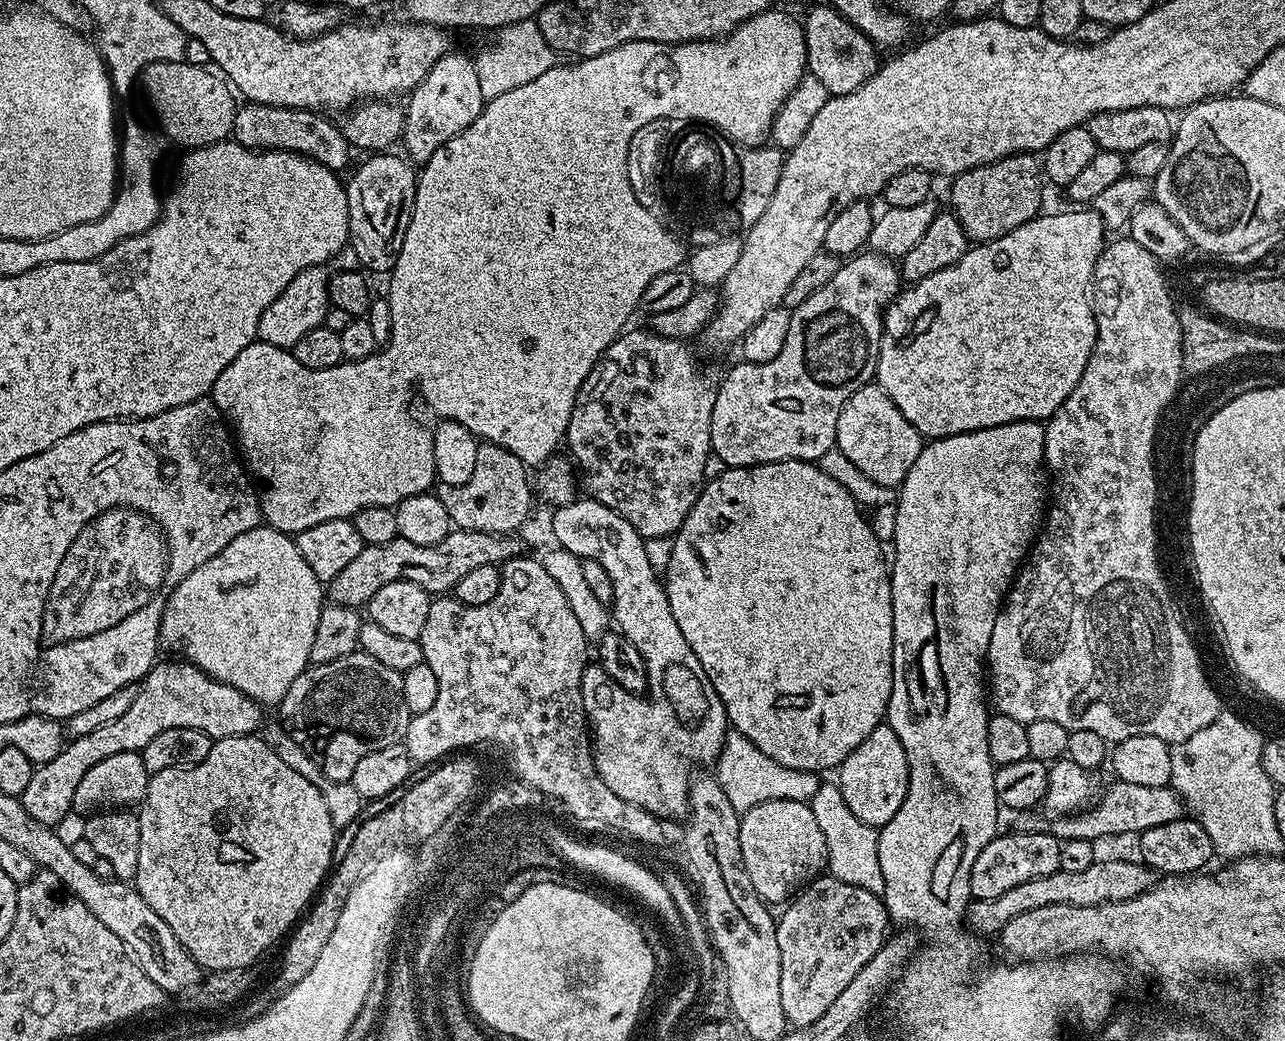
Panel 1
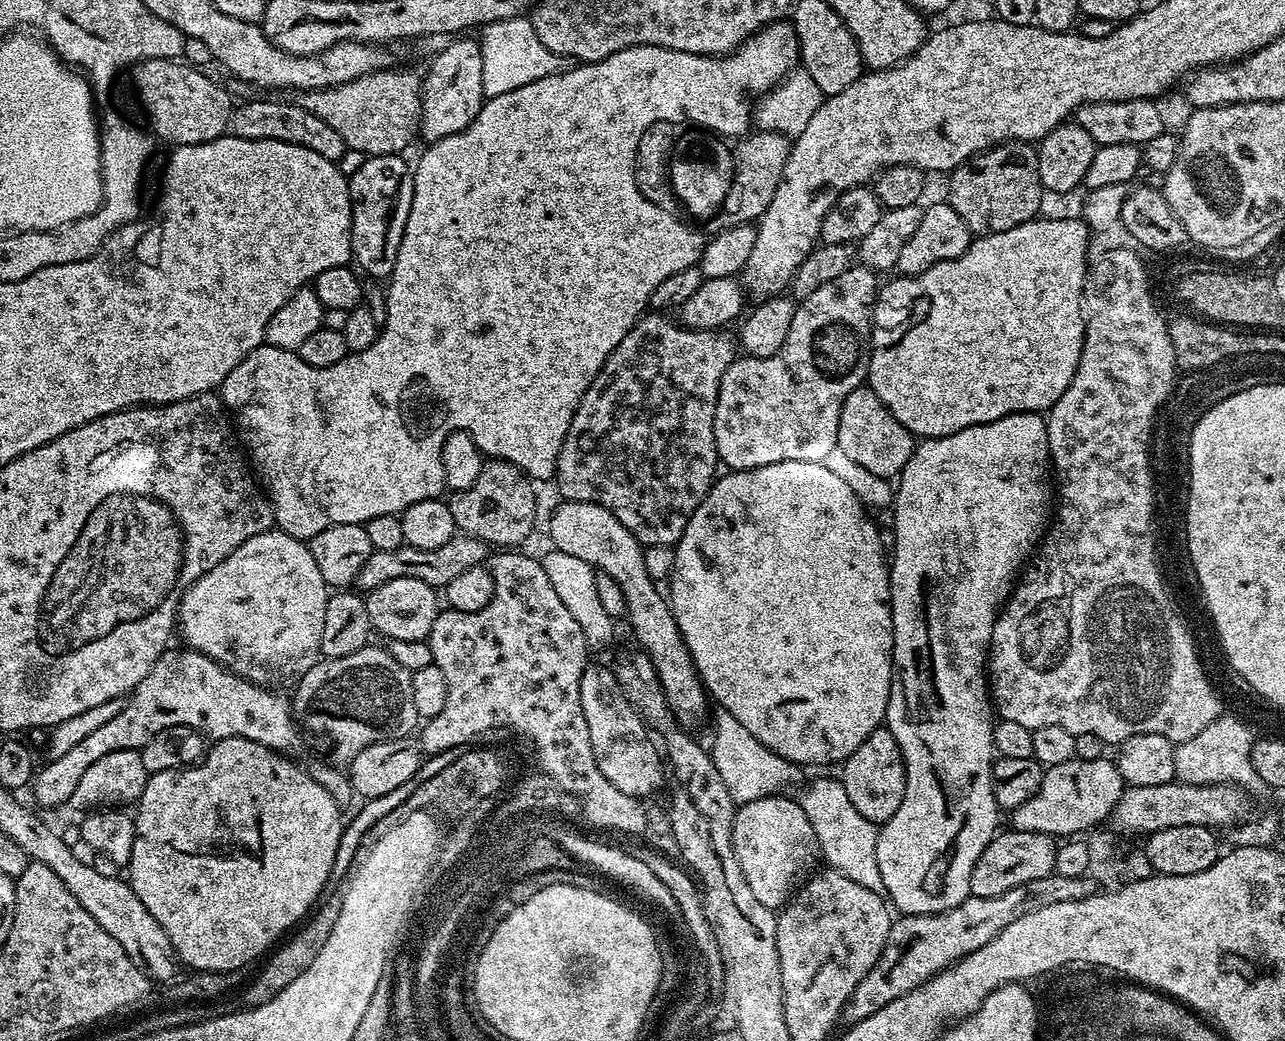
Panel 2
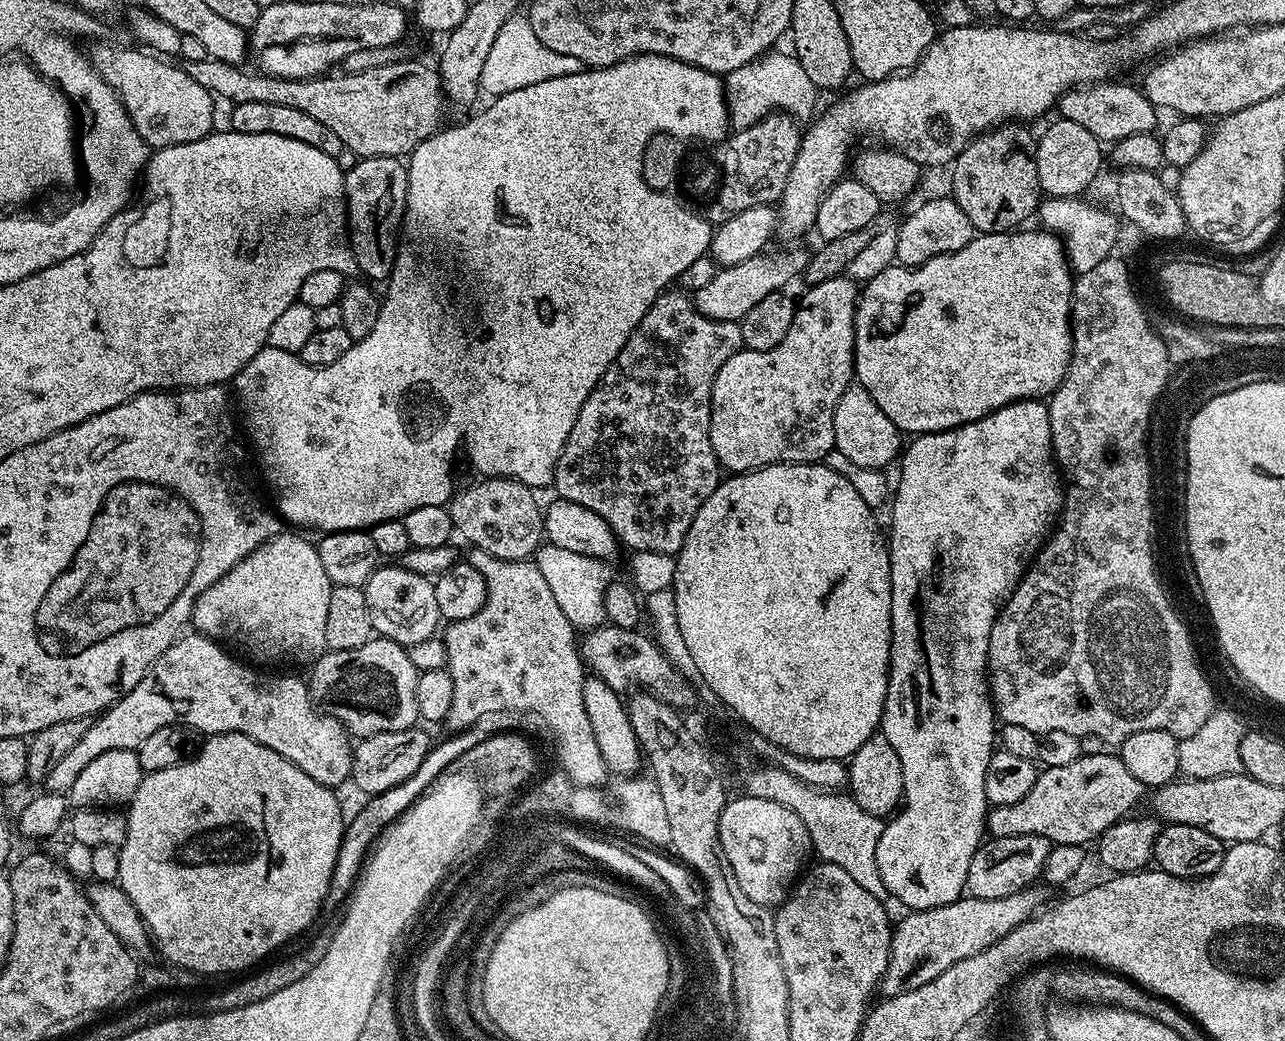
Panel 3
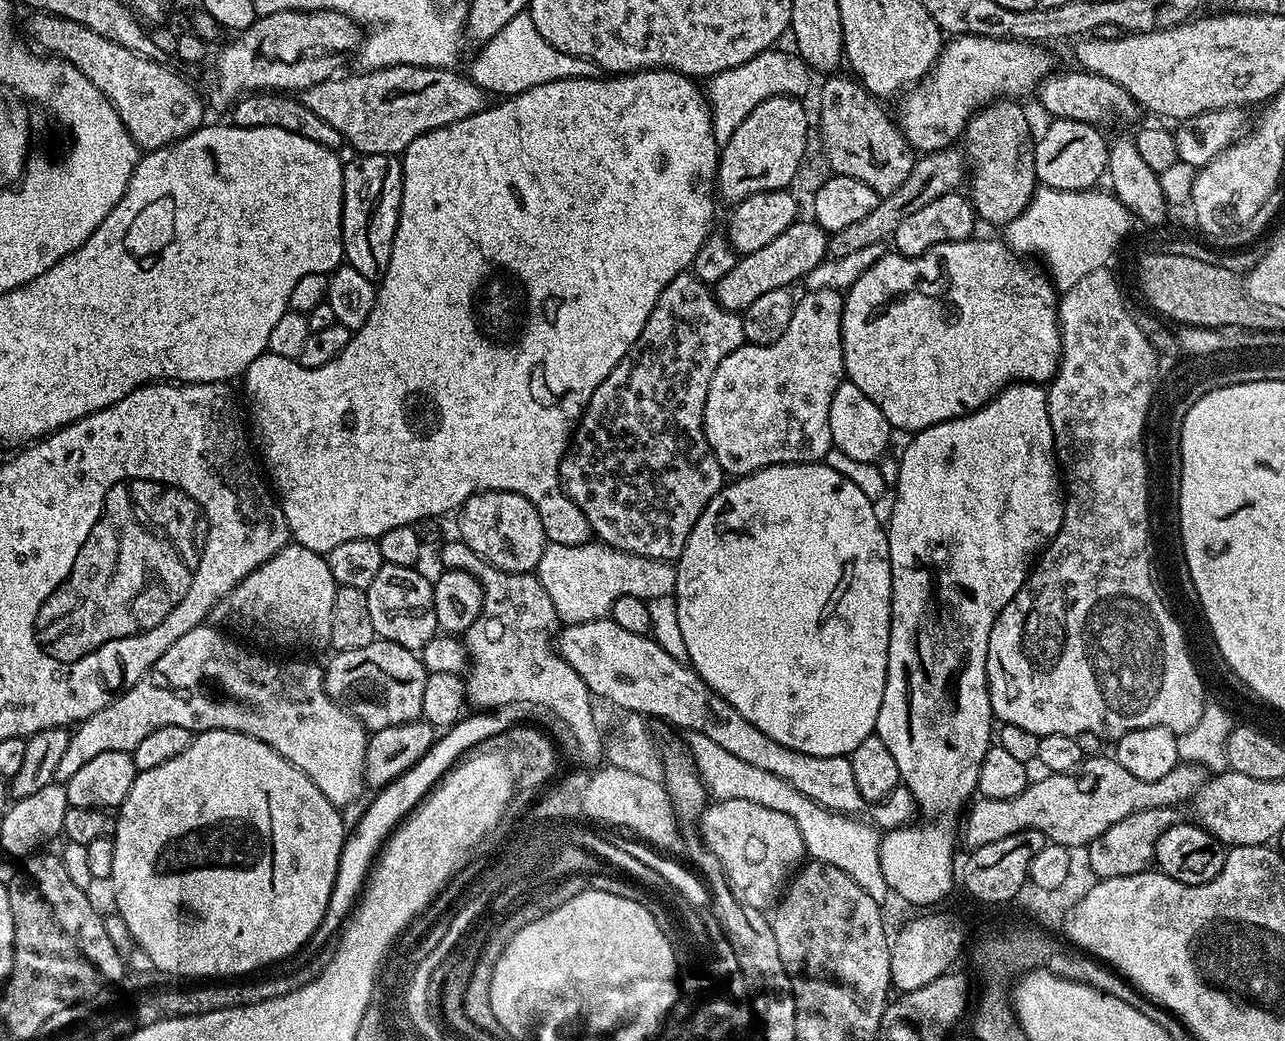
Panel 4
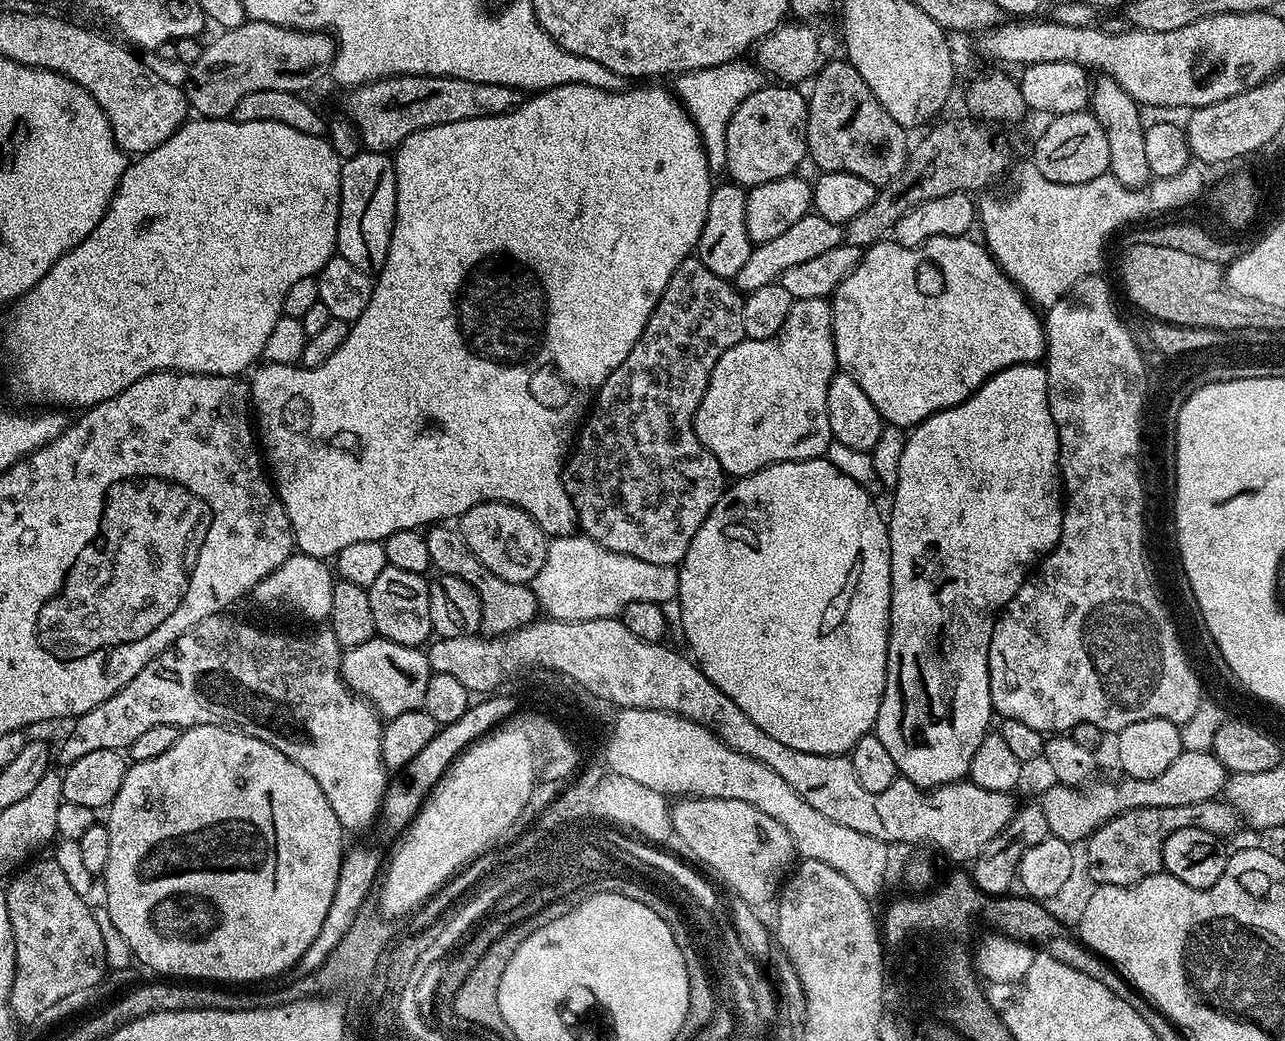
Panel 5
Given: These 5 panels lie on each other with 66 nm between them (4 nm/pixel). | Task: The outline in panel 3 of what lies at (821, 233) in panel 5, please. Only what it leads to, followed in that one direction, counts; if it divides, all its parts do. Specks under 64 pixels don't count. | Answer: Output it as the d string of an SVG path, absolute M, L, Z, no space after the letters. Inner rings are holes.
M792 246L789 252L772 252L773 250L765 250L759 252L754 258L746 258L746 262L738 262L738 266L730 266L729 268L720 268L714 278L710 278L710 282L706 282L706 286L695 289L694 299L696 301L696 309L702 314L706 314L706 318L714 318L722 322L741 321L746 314L750 314L750 309L758 306L758 302L762 302L762 298L766 298L766 294L774 294L781 290L787 289L788 283L792 279L799 277L803 273L804 267L808 264L810 255L809 249L796 248L800 246Z

